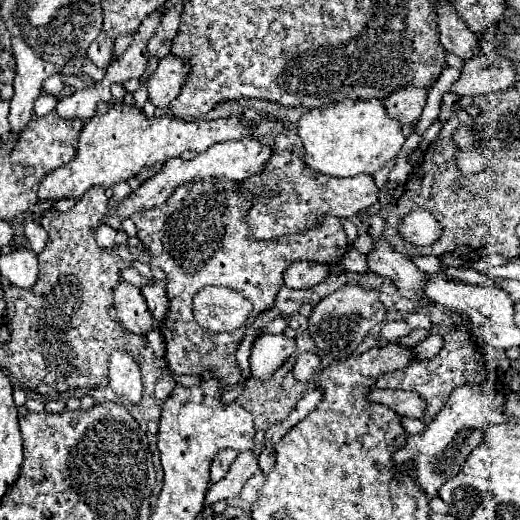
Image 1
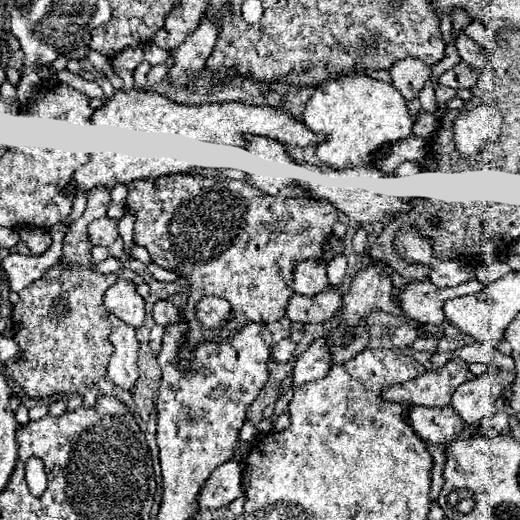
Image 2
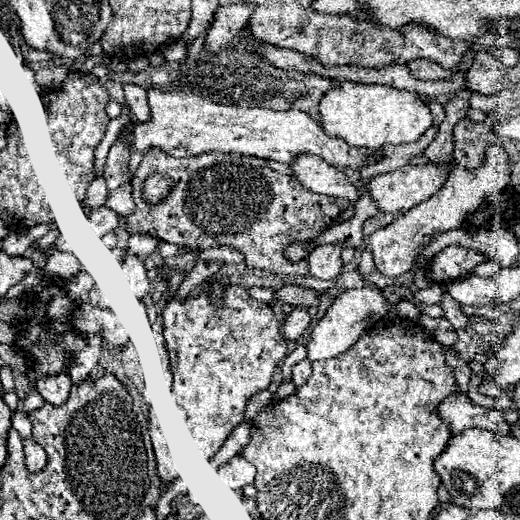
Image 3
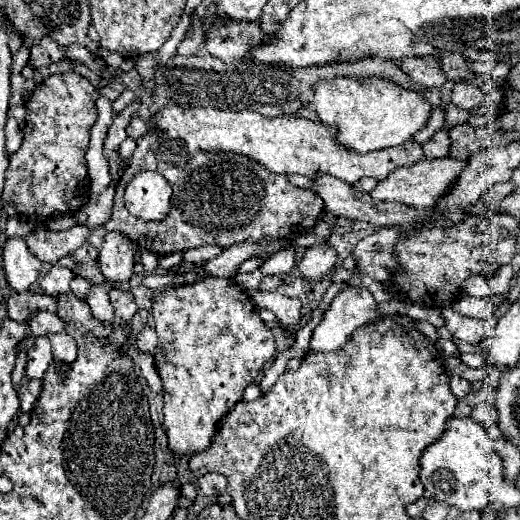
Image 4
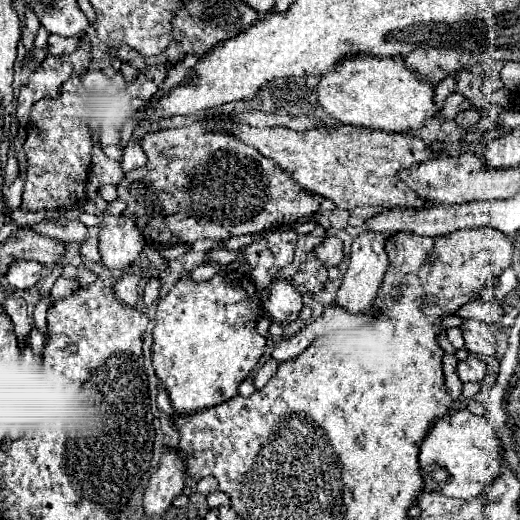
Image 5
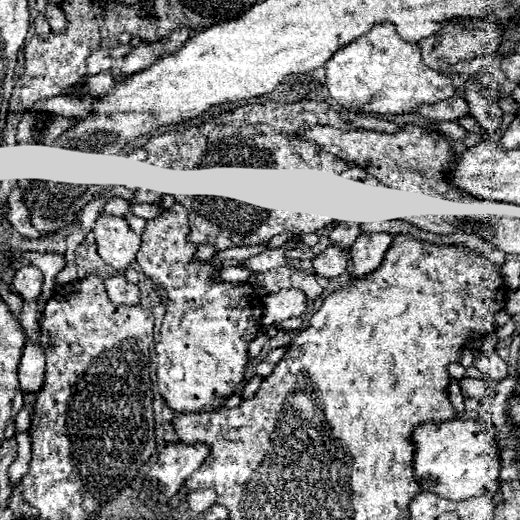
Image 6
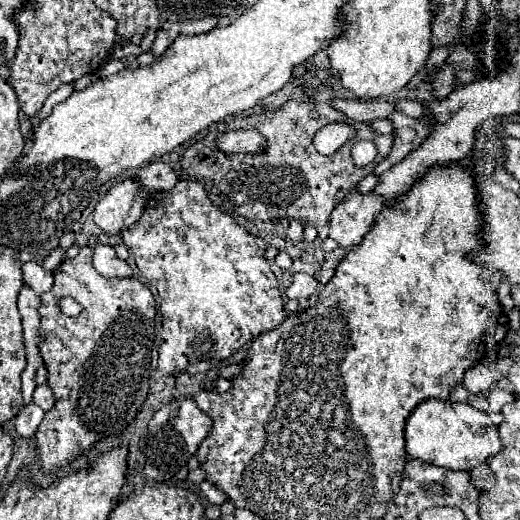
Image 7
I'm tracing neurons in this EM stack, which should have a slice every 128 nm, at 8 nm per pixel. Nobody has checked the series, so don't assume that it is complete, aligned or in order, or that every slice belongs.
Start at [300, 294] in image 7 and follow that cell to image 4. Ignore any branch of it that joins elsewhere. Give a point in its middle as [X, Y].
[288, 310]

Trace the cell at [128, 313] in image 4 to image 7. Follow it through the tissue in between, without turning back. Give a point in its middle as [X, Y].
[106, 261]

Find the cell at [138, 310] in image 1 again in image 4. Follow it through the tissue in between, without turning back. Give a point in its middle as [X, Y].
[117, 252]

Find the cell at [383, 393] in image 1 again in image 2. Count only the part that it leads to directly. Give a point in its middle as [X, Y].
[439, 426]

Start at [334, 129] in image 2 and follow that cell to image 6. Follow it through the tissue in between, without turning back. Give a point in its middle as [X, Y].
[379, 76]

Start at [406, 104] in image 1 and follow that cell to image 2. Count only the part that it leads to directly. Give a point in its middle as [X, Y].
[408, 77]

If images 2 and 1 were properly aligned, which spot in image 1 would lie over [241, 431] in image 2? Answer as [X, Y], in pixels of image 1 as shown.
[242, 419]

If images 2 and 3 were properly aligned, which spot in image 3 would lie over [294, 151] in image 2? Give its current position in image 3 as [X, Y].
[305, 152]

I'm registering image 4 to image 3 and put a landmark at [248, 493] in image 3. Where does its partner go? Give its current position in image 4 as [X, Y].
[232, 501]

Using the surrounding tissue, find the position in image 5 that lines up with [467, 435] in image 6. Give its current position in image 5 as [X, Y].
[468, 422]

